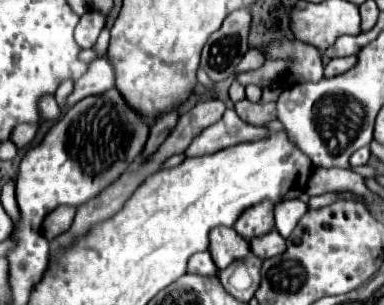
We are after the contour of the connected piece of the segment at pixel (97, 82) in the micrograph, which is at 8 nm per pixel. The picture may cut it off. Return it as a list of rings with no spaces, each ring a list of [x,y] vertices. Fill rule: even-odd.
[[[95,59],[89,63],[89,69],[85,75],[81,75],[75,81],[75,89],[73,93],[67,97],[65,101],[65,109],[73,107],[77,101],[89,97],[89,95],[99,95],[103,91],[109,91],[113,87],[113,69],[109,65],[109,61],[103,59]]]

